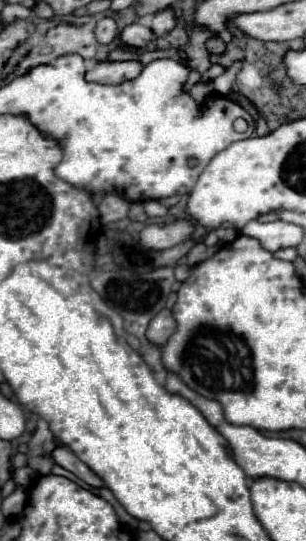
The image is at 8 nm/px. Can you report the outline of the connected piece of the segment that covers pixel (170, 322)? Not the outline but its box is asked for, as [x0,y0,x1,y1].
[147,309,177,345]

